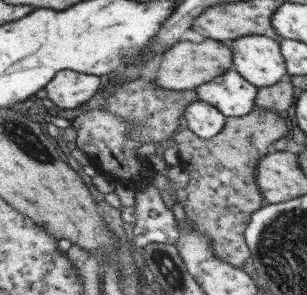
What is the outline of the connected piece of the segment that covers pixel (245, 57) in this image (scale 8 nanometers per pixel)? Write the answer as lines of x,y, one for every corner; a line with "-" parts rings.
248,34
228,42
232,49
232,69
254,86
272,86
288,78
279,41

